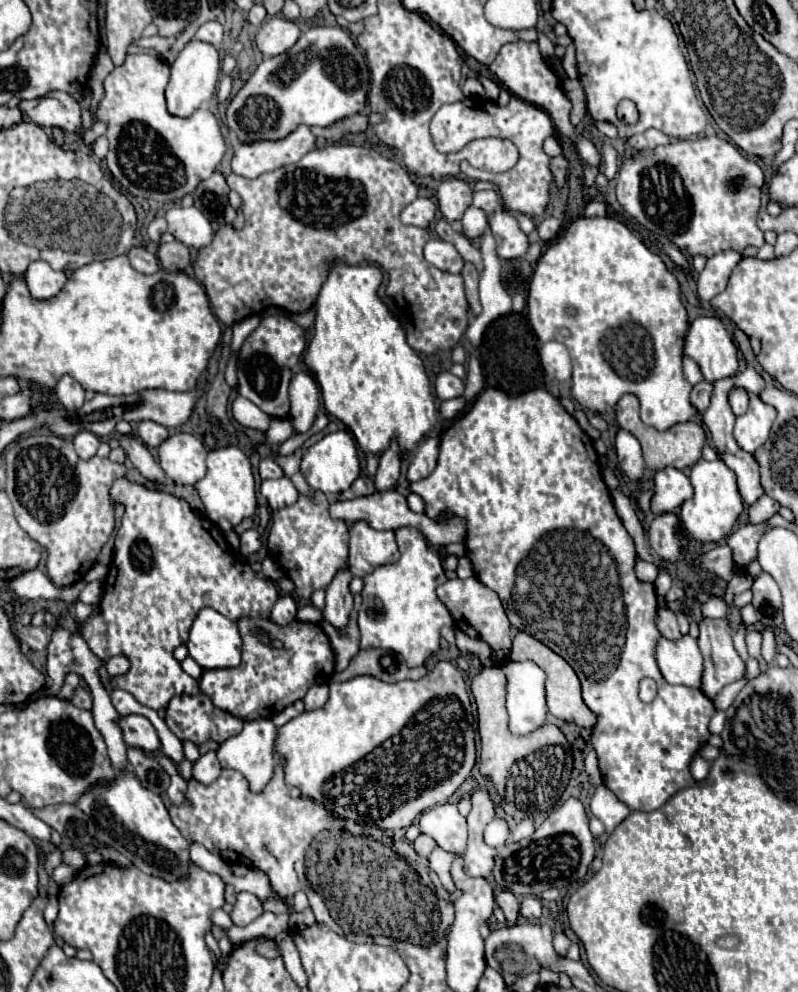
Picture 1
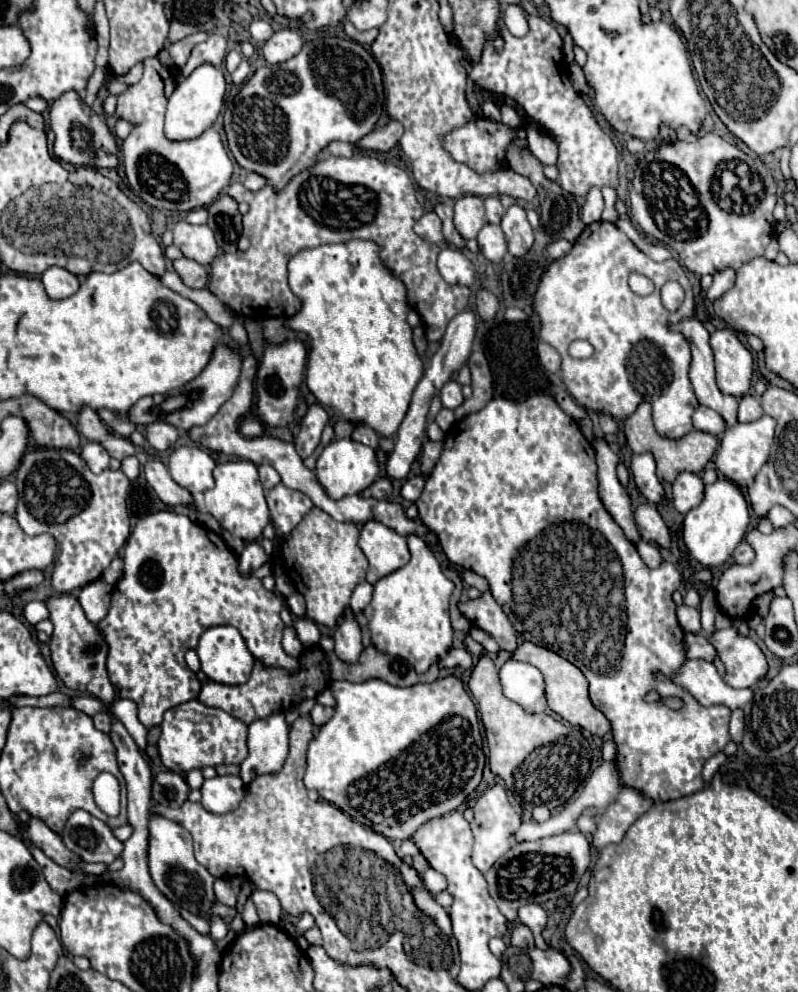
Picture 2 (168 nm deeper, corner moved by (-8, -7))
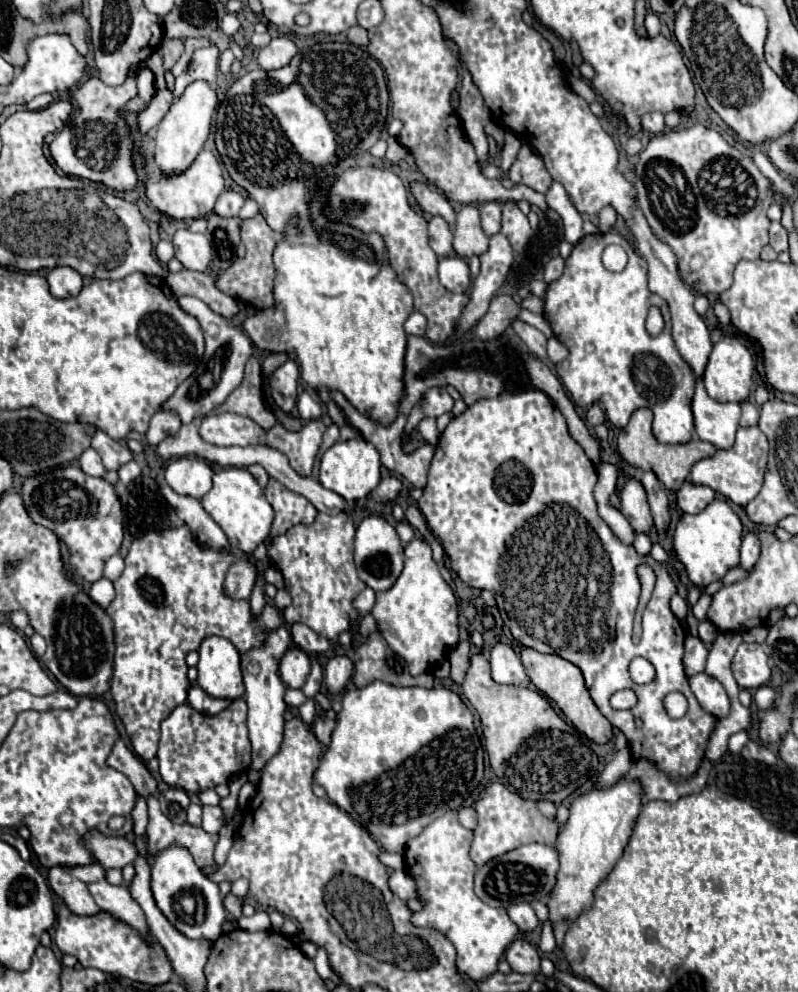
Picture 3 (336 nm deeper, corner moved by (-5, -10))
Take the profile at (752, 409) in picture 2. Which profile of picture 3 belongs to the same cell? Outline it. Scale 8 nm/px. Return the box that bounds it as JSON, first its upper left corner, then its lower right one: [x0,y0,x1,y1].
[741,400,759,426]

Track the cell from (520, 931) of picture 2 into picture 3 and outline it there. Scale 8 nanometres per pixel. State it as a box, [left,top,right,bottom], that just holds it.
[505,940,539,974]

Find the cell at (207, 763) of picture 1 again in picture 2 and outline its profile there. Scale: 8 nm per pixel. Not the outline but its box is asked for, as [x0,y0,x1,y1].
[200,775,246,815]

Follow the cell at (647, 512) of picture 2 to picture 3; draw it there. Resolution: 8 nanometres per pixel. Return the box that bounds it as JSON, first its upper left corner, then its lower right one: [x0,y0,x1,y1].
[619,480,653,534]

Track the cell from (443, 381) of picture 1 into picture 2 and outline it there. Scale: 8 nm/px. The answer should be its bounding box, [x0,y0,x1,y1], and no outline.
[440,381,464,409]

